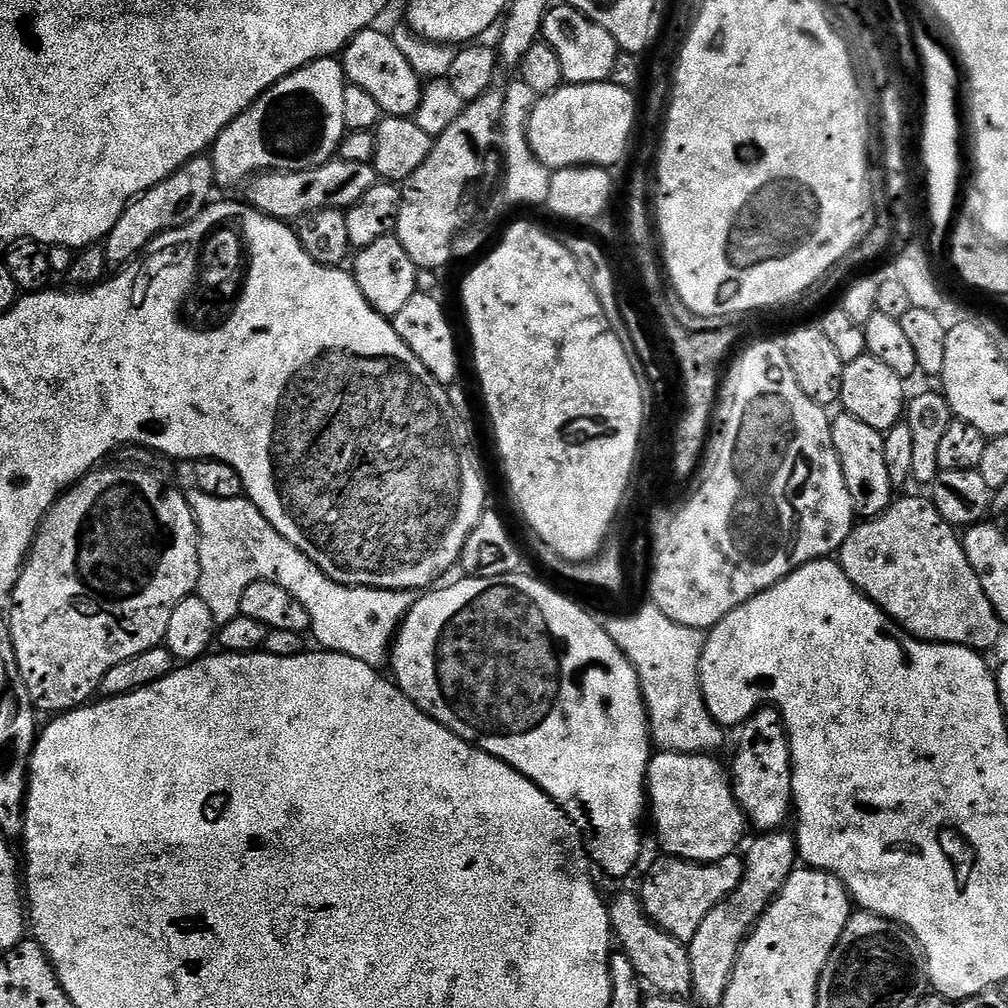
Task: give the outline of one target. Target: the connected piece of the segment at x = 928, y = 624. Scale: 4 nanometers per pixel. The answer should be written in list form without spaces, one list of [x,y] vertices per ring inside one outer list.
[[[923,495],[920,496],[904,496],[901,500],[900,497],[893,499],[890,507],[881,516],[873,516],[865,519],[863,522],[857,523],[853,527],[852,533],[846,538],[846,542],[842,542],[838,553],[838,563],[842,566],[846,578],[850,578],[850,582],[854,587],[863,596],[869,596],[882,611],[887,612],[888,617],[895,620],[908,635],[914,636],[918,640],[928,640],[931,644],[957,644],[958,646],[966,646],[983,654],[988,648],[1001,643],[1002,636],[1000,636],[1000,631],[1002,631],[1002,625],[1000,619],[994,610],[994,606],[990,606],[990,598],[986,598],[986,590],[982,590],[982,582],[978,582],[978,574],[974,574],[974,566],[970,566],[970,562],[966,558],[964,542],[958,535],[957,529],[945,522],[942,514],[938,512],[931,500],[925,498]]]

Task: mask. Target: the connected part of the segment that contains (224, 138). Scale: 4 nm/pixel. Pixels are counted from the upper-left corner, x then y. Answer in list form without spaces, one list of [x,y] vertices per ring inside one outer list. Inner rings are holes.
[[[327,56],[299,68],[294,74],[279,80],[247,108],[222,134],[210,149],[216,184],[232,188],[243,185],[248,177],[258,172],[301,172],[307,168],[322,166],[339,153],[346,129],[346,77],[344,65],[339,59]]]

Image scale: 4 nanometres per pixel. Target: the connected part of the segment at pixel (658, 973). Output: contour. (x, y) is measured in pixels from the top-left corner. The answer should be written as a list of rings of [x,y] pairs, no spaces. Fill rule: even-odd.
[[[635,891],[620,892],[610,900],[608,916],[612,919],[614,940],[619,951],[624,952],[626,958],[630,958],[634,970],[649,989],[655,990],[661,996],[691,997],[692,979],[685,941],[675,940],[670,934],[666,934],[666,930],[654,924]]]

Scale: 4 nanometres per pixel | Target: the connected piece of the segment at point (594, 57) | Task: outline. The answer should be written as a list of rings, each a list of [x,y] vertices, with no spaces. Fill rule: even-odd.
[[[567,2],[557,3],[548,9],[544,16],[542,40],[554,46],[554,54],[558,54],[562,74],[568,84],[603,84],[611,81],[614,62],[621,54],[620,47],[606,30],[602,30],[602,26],[598,26],[598,22],[586,18],[586,14],[571,8]]]

